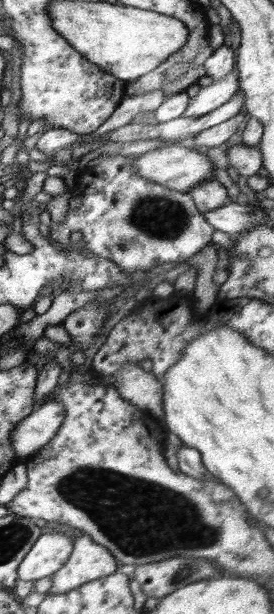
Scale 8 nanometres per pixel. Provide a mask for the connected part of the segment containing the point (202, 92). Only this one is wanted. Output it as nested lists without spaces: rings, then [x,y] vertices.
[[[237,67],[219,80],[207,80],[194,97],[189,99],[187,110],[183,117],[197,118],[217,110],[227,103],[239,89],[239,70]]]

